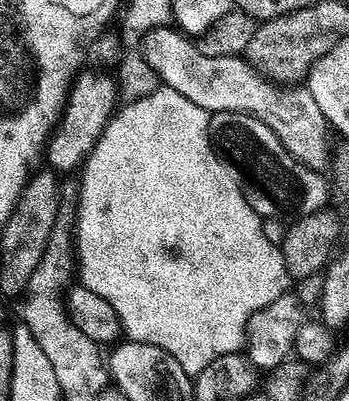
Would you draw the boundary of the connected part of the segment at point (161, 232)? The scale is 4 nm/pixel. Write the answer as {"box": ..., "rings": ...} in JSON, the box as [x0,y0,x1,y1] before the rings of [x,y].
{"box":[75,87,293,375],"rings":[[[166,87],[157,89],[138,96],[132,100],[135,101],[132,105],[127,105],[124,109],[122,106],[104,127],[103,134],[97,139],[87,160],[82,162],[83,179],[79,187],[75,220],[77,277],[85,288],[101,295],[101,299],[105,299],[105,303],[109,303],[109,307],[117,311],[117,319],[123,327],[126,340],[161,347],[161,351],[173,355],[173,359],[181,363],[187,374],[194,375],[205,371],[205,367],[209,367],[213,359],[240,352],[245,345],[249,318],[261,311],[261,307],[273,303],[273,299],[288,292],[292,288],[293,278],[287,274],[282,248],[276,242],[274,245],[270,235],[263,230],[264,218],[260,217],[257,211],[253,211],[253,207],[249,207],[235,174],[211,146],[211,136],[207,134],[211,119],[207,110],[197,107],[197,103],[189,103],[189,99],[185,99],[185,95],[177,91]]]}

